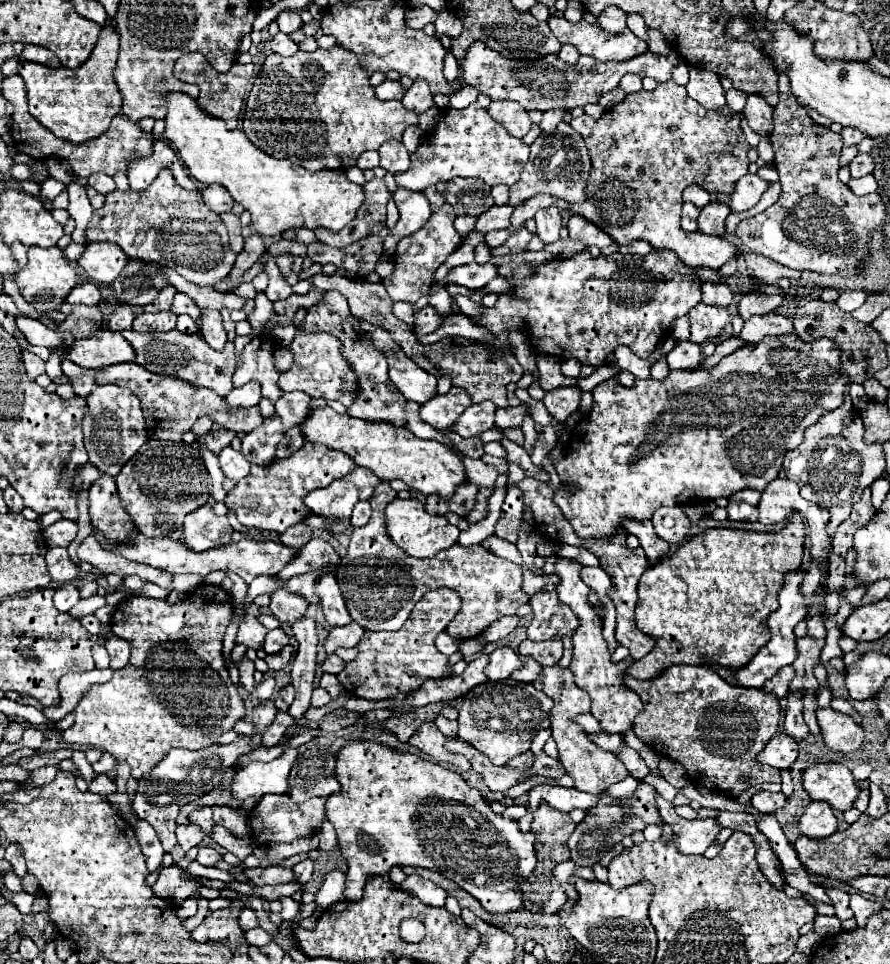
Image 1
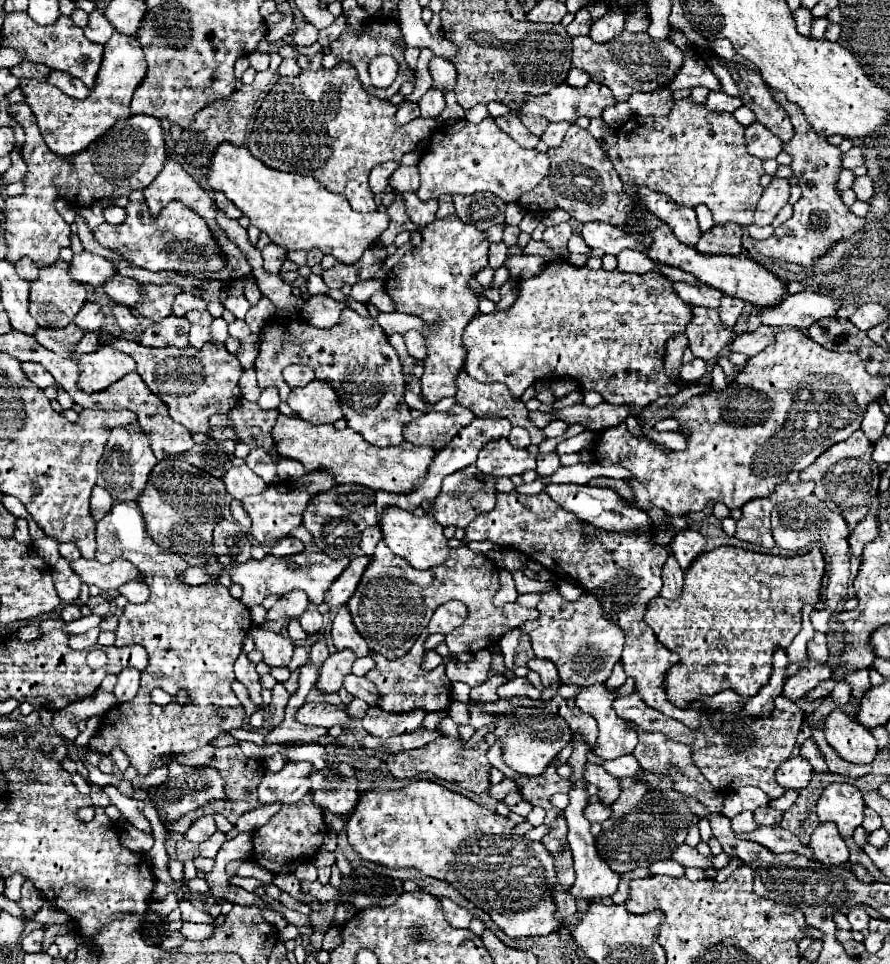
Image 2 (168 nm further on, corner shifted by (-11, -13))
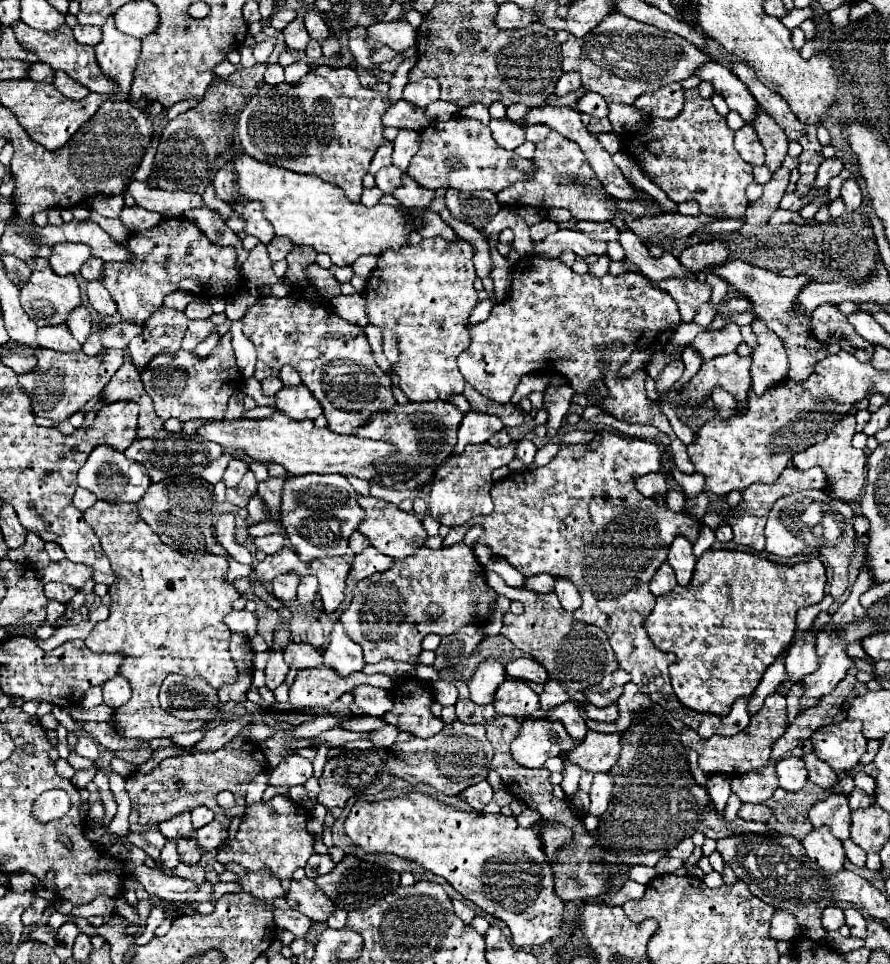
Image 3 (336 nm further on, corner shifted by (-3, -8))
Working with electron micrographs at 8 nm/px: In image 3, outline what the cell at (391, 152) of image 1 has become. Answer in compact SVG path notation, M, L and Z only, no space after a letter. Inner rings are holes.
M387 166L375 174L377 188L385 194L391 194L397 186L401 186L401 176L403 176L403 172L397 166Z

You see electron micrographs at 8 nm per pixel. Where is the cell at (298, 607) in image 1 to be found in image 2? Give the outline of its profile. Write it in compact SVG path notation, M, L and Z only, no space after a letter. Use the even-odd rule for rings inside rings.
M291 591L287 595L283 595L265 615L267 621L277 621L283 617L301 617L303 611L307 609L309 599L303 591Z

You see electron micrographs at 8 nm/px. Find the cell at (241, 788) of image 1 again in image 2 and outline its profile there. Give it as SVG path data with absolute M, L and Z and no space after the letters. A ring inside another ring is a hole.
M307 761L285 763L279 773L265 773L257 789L261 803L297 803L311 791L309 775L313 765Z

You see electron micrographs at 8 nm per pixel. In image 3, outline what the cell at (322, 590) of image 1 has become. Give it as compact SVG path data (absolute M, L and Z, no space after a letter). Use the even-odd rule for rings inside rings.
M339 620L333 624L329 644L323 652L323 660L327 666L333 666L341 676L349 676L351 672L361 670L365 666L361 646L357 646L357 642L349 638Z

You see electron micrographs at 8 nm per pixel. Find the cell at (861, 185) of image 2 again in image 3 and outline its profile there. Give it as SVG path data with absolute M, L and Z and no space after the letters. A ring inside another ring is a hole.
M849 178L849 180L843 182L843 186L841 186L841 198L845 200L847 212L853 212L863 202L863 194L861 194L861 188L859 188L855 178Z

